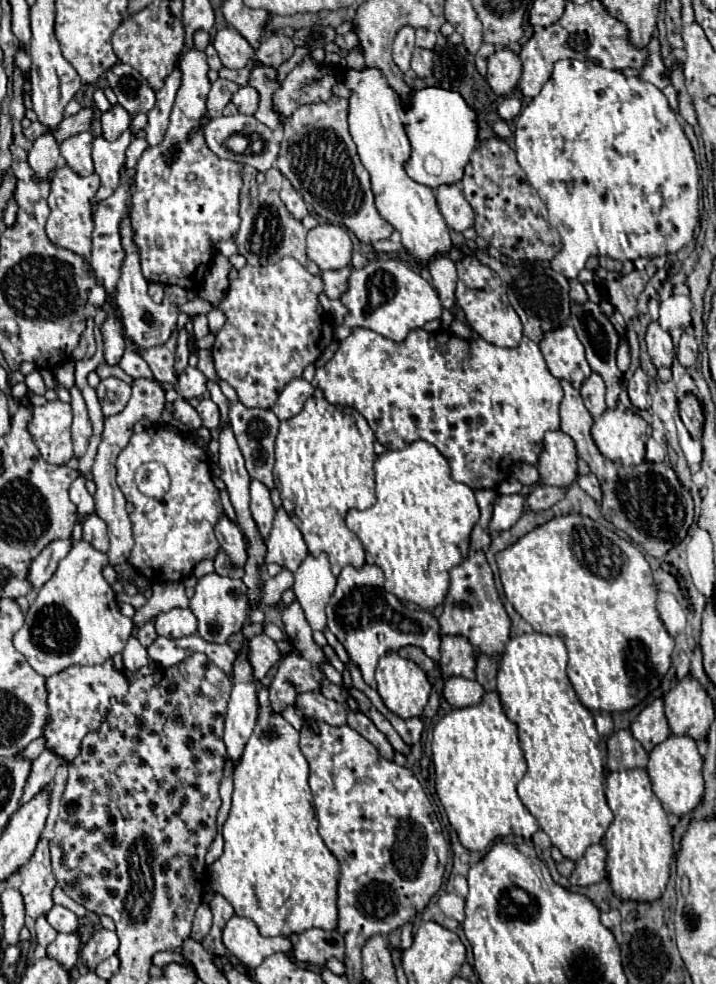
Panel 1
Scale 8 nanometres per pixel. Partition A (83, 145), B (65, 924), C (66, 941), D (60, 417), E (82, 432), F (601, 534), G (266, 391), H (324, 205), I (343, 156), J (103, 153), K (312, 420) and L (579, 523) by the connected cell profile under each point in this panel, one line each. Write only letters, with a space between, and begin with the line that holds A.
A
B
C
D
E
F L
G
H I
J
K

